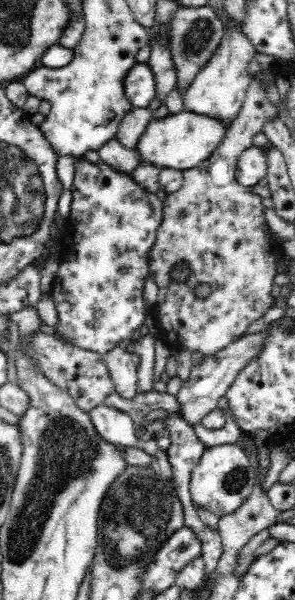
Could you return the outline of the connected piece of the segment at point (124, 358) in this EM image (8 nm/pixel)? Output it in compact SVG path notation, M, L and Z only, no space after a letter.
M118 345L104 354L104 362L115 385L115 393L124 399L132 399L139 393L138 368L131 359L132 351L129 348L120 348Z

